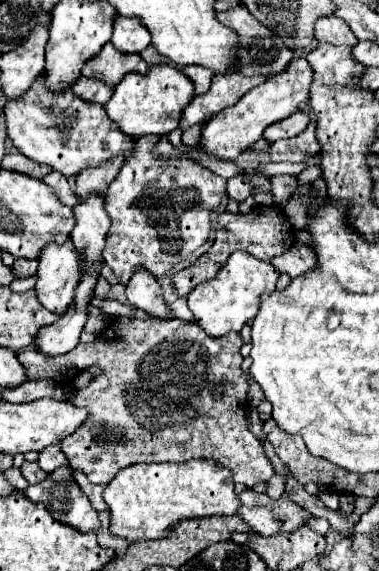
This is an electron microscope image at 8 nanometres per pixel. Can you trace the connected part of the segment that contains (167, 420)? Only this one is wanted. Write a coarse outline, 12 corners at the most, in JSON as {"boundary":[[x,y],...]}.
{"boundary":[[112,320],[30,380],[102,372],[58,440],[108,484],[136,462],[274,468],[246,424],[238,332]]}

